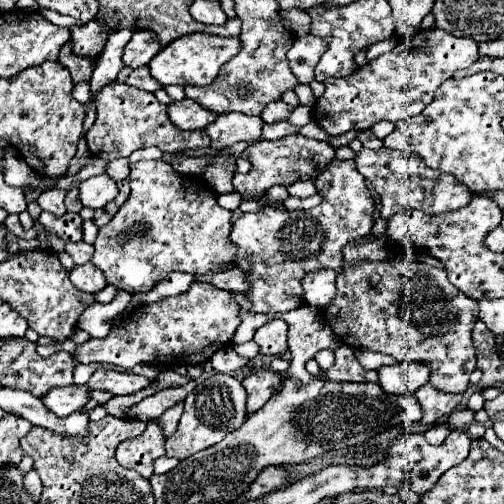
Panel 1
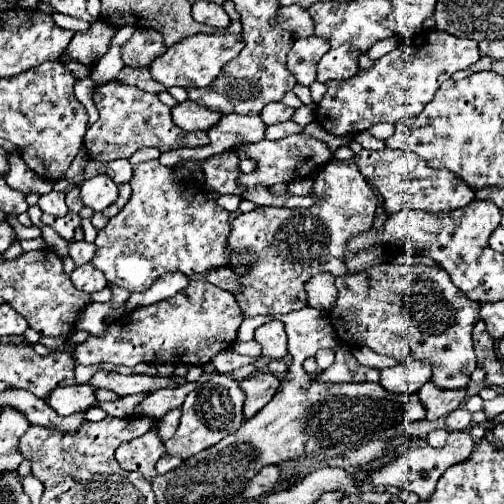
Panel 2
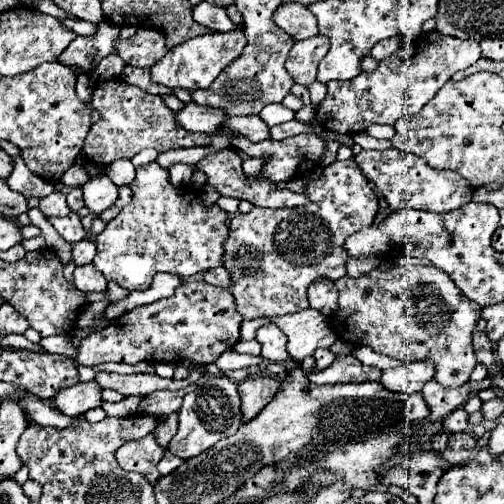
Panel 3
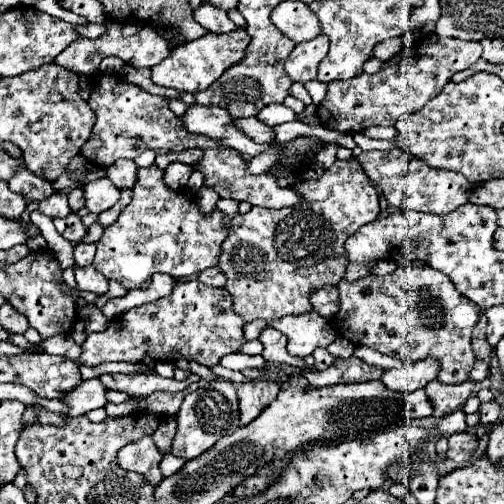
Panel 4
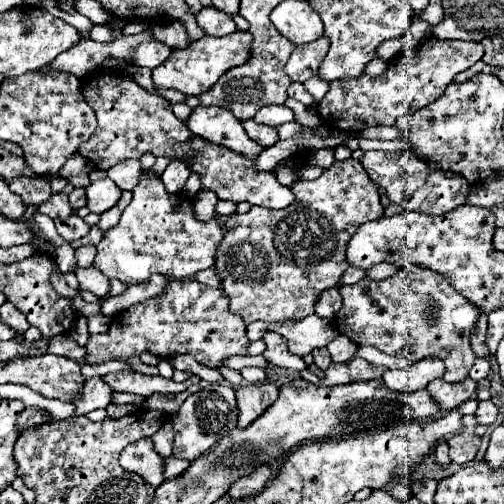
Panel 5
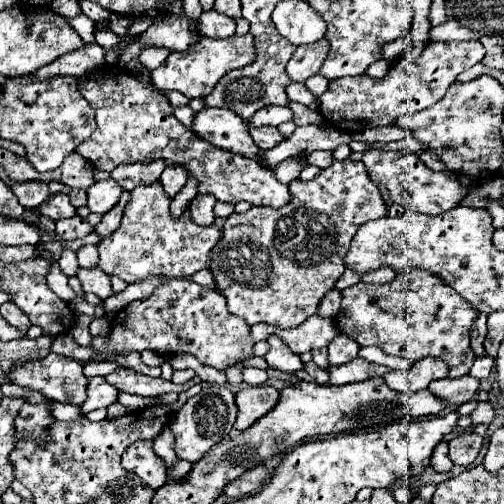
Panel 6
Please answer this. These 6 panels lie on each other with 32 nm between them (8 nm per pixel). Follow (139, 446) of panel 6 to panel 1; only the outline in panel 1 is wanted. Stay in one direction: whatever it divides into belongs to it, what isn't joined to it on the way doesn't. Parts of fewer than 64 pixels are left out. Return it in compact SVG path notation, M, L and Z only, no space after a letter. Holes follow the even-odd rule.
M148 420L148 428L140 436L118 444L116 460L120 460L120 464L126 468L136 470L144 478L150 478L154 474L152 462L166 454L164 444L166 436L164 432L160 432L160 422Z

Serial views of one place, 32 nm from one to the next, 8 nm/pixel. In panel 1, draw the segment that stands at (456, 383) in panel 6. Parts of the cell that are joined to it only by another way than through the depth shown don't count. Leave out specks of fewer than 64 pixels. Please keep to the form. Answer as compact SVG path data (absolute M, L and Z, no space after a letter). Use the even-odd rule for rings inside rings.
M424 384L414 396L416 396L416 400L422 408L422 420L420 422L424 426L434 424L438 418L442 418L442 416L450 414L452 410L456 410L458 404L460 404L460 396L438 392L430 384Z

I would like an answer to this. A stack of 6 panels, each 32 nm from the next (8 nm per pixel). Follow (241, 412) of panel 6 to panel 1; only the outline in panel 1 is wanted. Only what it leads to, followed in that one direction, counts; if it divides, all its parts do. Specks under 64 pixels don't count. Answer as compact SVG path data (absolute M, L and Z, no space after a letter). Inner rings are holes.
M258 368L252 374L248 374L244 380L244 388L248 392L248 414L256 412L258 408L262 408L266 404L266 400L276 392L276 388L280 386L280 374L276 374L274 370L266 370L266 368Z

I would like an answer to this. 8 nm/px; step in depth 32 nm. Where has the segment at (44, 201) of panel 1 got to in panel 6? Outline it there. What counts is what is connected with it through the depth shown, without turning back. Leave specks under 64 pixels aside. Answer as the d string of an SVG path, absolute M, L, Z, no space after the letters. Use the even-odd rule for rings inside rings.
M54 194L50 196L40 208L38 208L40 214L52 218L52 220L60 220L60 218L70 218L72 214L76 214L76 208L70 204L68 196L66 194Z

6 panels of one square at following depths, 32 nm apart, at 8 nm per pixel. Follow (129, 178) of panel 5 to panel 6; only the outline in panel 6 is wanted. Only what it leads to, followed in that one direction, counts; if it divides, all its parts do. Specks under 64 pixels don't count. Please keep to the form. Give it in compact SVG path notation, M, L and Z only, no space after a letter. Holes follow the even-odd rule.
M154 160L150 166L140 164L140 162L132 162L132 164L120 164L116 166L110 176L124 188L124 190L134 190L138 184L142 182L154 182L156 178L160 178L160 174L166 168L166 160Z

